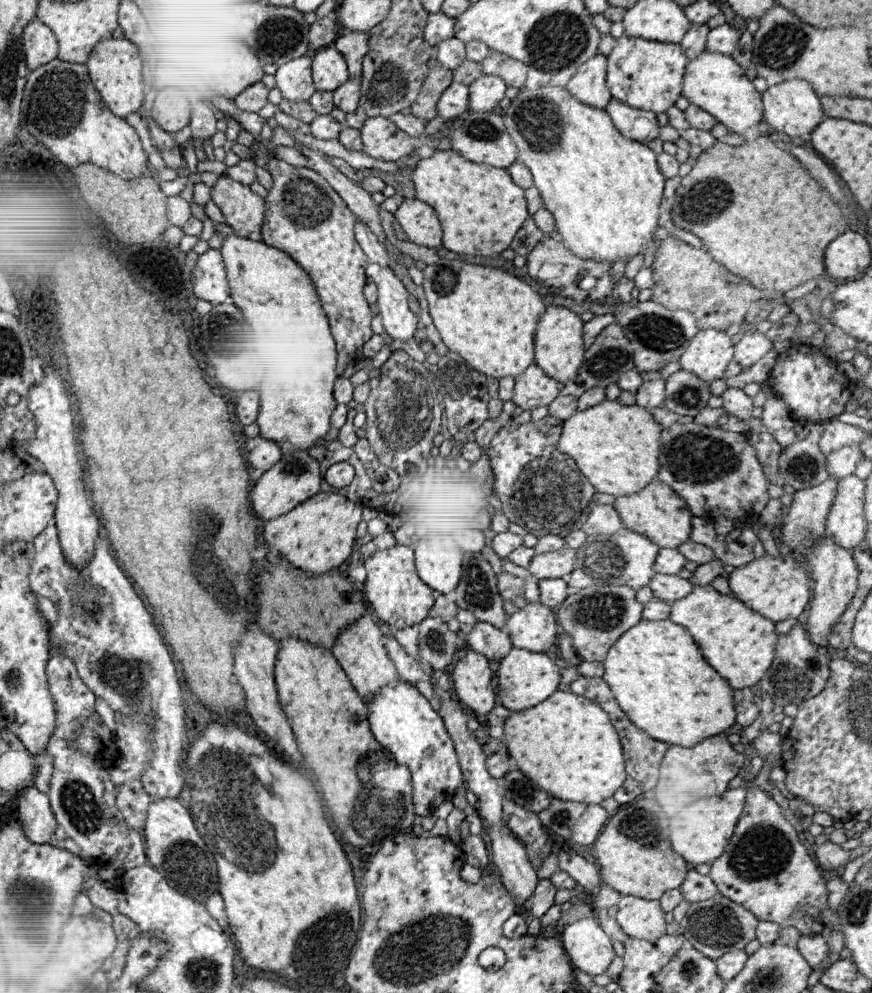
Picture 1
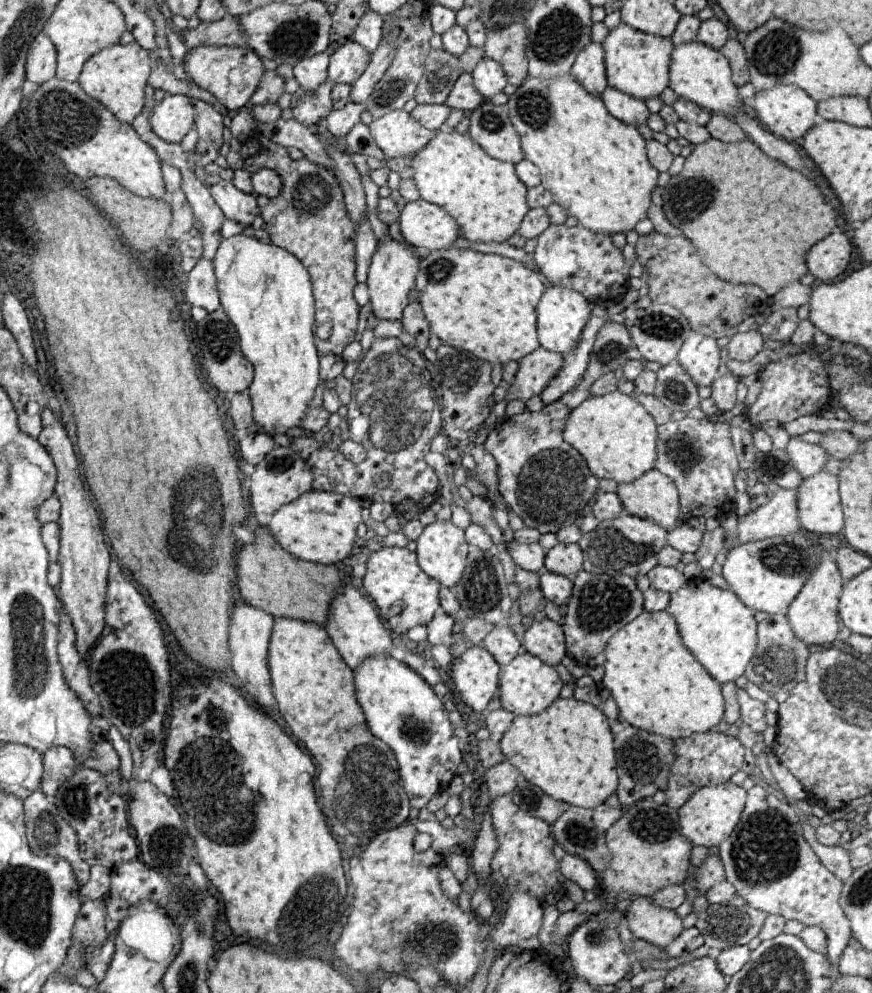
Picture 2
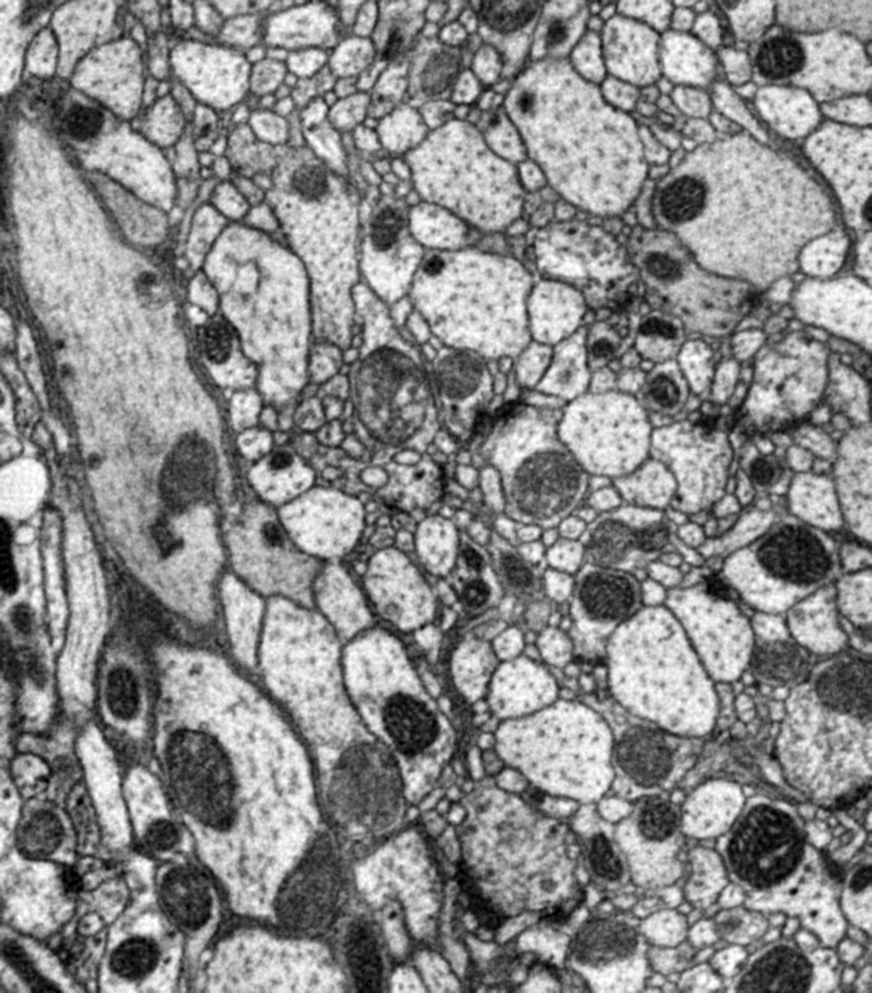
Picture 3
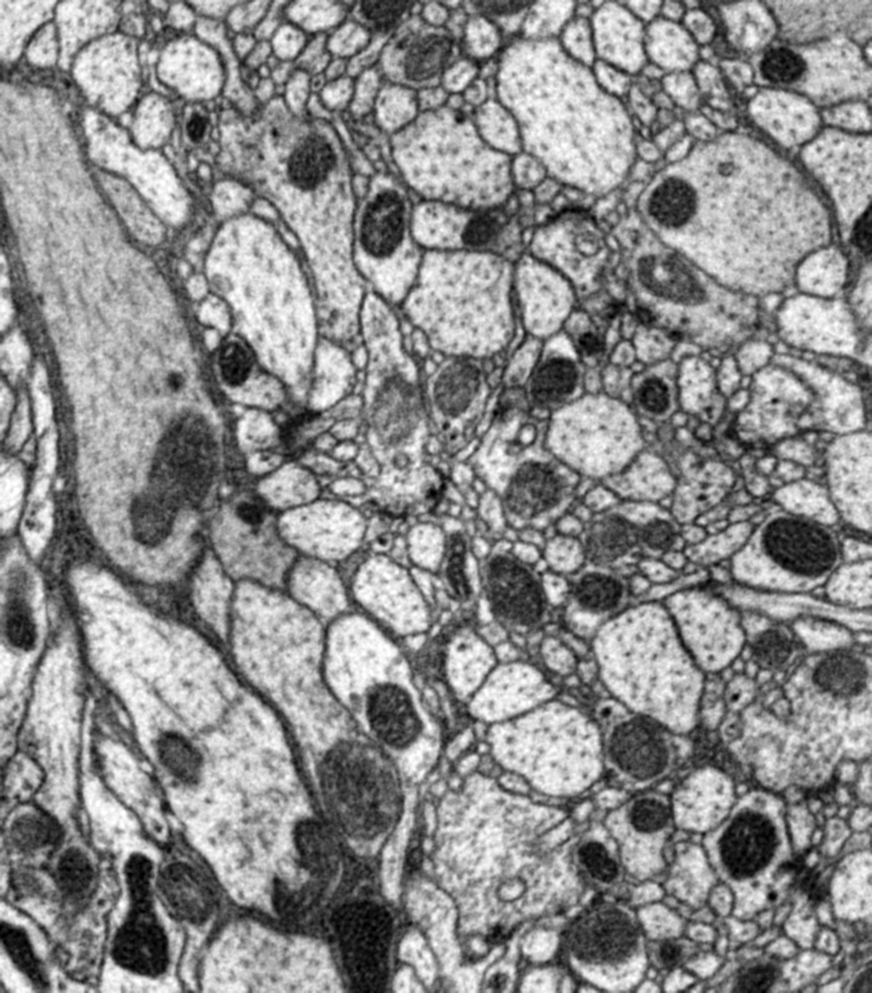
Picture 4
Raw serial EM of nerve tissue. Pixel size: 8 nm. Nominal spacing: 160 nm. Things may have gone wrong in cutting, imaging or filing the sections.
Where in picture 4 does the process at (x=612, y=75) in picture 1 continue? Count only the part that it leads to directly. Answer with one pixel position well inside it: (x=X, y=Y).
(x=618, y=36)

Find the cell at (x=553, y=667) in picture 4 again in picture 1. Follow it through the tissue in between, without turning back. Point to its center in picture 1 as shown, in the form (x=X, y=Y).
(x=532, y=629)

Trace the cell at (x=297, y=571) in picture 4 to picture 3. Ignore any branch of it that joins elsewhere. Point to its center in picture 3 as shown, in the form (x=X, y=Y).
(x=337, y=597)

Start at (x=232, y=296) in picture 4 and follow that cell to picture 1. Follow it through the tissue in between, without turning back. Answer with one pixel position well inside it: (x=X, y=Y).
(x=281, y=300)

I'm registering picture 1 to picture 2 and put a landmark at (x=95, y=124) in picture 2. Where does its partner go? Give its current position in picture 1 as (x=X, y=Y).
(x=93, y=110)

